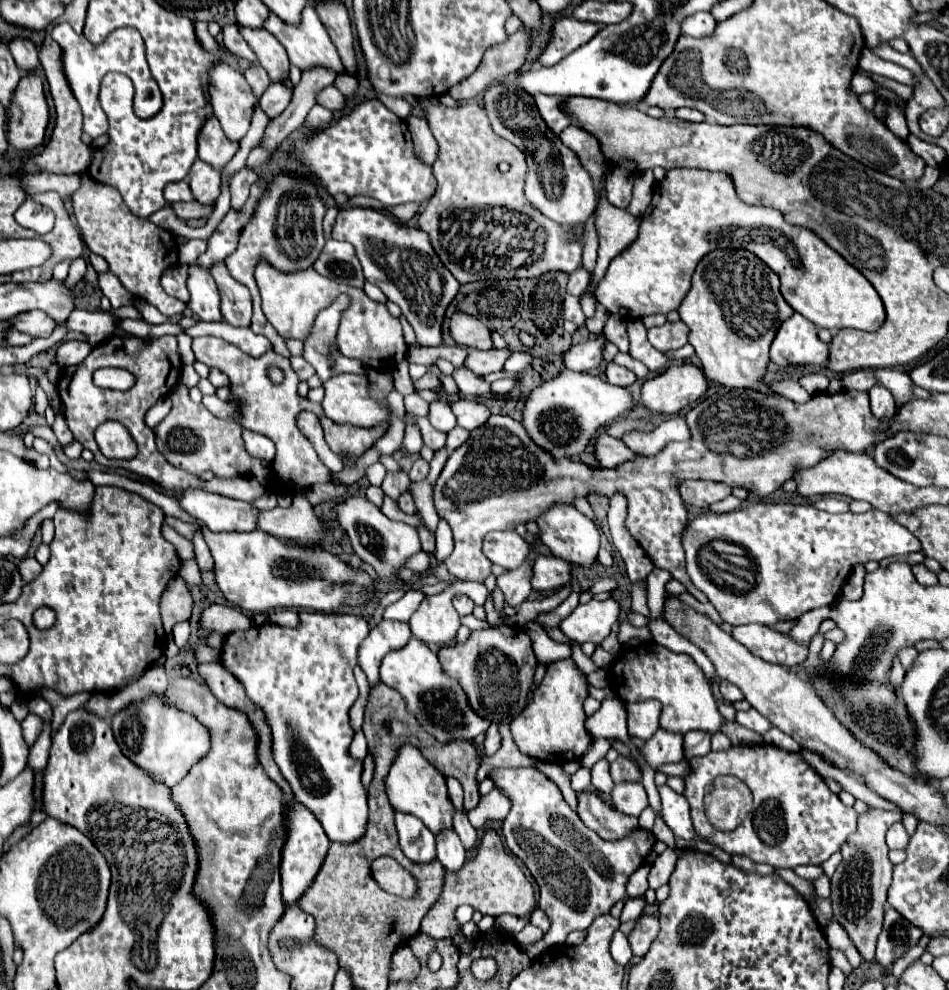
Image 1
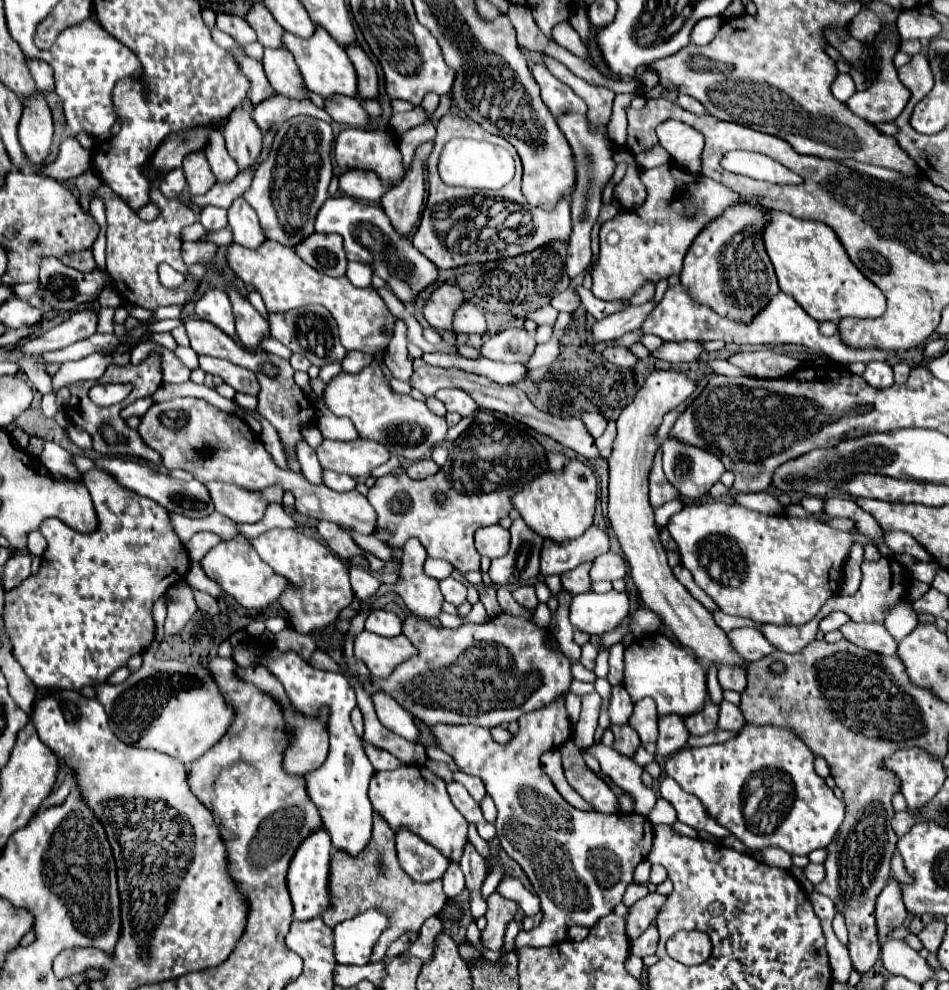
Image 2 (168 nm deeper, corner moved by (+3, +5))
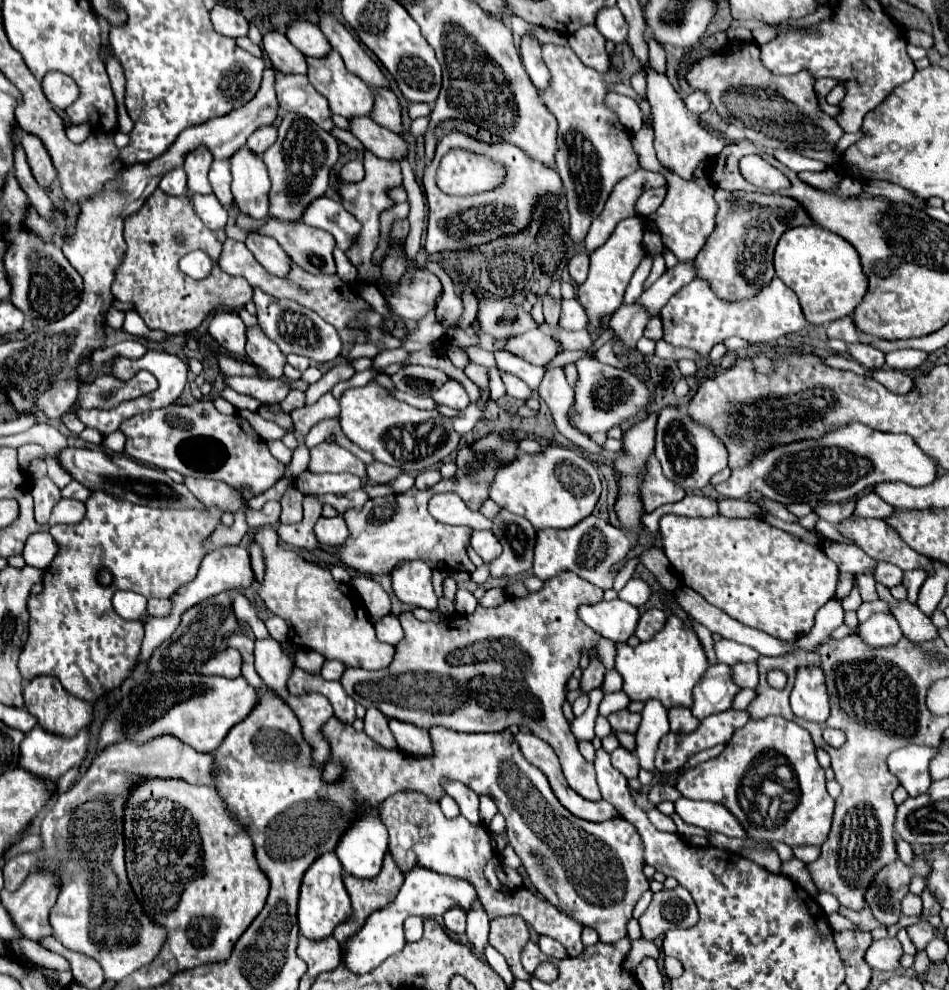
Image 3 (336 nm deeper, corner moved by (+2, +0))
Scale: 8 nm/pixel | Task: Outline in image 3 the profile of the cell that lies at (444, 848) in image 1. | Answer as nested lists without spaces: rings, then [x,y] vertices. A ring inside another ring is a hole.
[[[452,906],[446,914],[444,914],[444,924],[448,930],[462,934],[466,930],[466,914],[460,906]]]

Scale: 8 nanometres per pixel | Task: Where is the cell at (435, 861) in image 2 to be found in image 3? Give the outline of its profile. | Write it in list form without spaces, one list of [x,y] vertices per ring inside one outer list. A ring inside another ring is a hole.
[[[414,866],[410,872],[406,872],[406,880],[400,888],[398,896],[384,908],[372,912],[366,918],[364,926],[344,942],[344,950],[342,950],[344,966],[354,974],[372,972],[388,956],[400,952],[406,946],[402,924],[408,916],[422,916],[422,918],[442,916],[454,904],[460,904],[464,910],[468,910],[470,902],[474,900],[474,894],[476,894],[474,886],[462,878],[454,878],[448,874],[438,874],[434,870],[426,870],[422,866]]]

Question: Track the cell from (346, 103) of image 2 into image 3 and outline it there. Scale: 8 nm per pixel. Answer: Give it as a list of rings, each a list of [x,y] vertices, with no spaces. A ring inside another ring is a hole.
[[[356,116],[350,118],[350,132],[364,144],[366,150],[374,152],[378,158],[386,158],[386,160],[402,160],[406,156],[406,142],[378,126],[370,116]]]

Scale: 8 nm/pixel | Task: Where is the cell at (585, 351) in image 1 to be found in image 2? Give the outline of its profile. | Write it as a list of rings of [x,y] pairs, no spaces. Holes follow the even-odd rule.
[[[647,301],[639,307],[633,307],[633,305],[627,305],[623,311],[619,313],[613,313],[609,315],[607,319],[601,319],[593,325],[593,339],[597,343],[609,343],[613,339],[619,339],[623,337],[625,333],[633,331],[633,329],[639,329],[641,327],[641,321],[645,321],[645,317],[655,309],[655,301]]]

